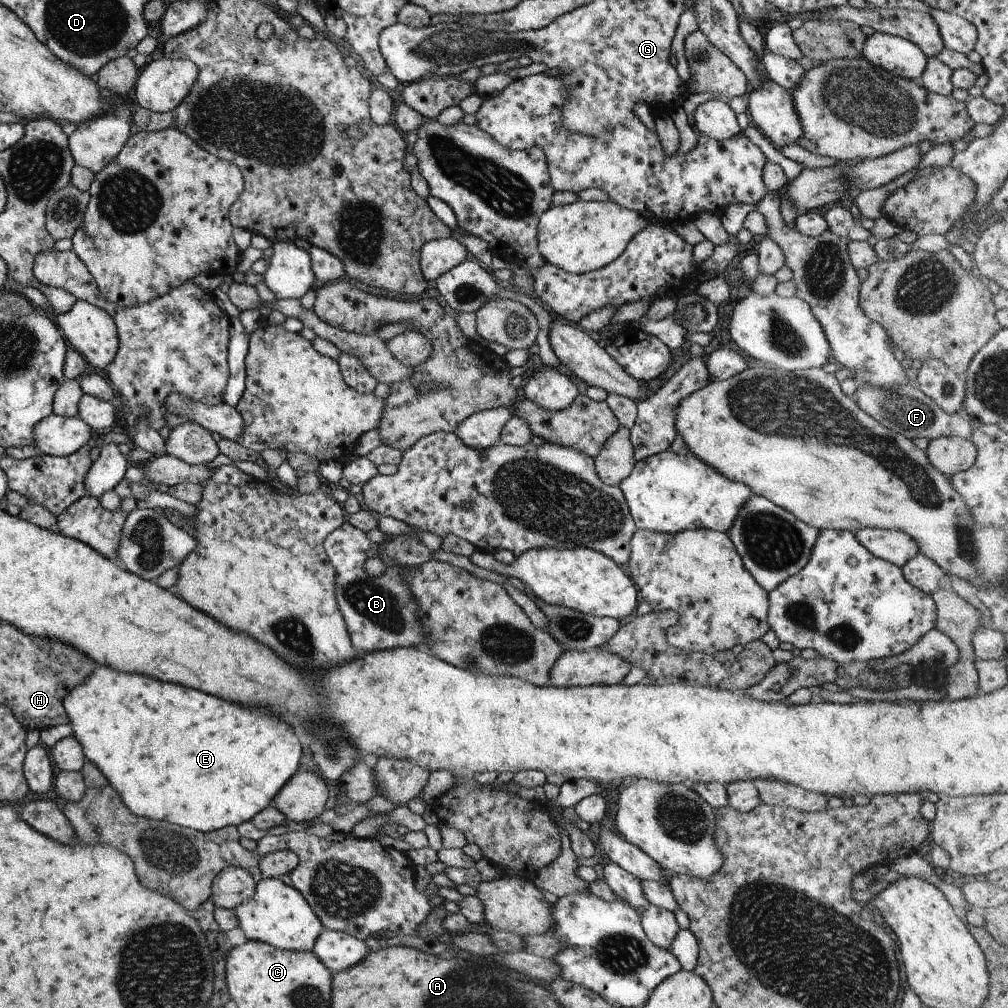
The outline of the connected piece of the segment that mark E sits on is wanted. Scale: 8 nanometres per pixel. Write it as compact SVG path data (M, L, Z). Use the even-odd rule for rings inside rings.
M95 666L93 672L81 684L78 684L65 694L62 705L71 724L72 735L79 742L83 756L91 762L101 774L105 777L107 785L111 786L123 806L133 816L153 819L156 821L167 821L171 824L198 830L208 833L224 826L239 826L242 822L247 822L257 814L259 810L263 810L265 806L269 806L271 798L277 791L296 773L299 764L299 756L301 756L302 747L299 745L297 736L293 734L293 729L289 728L281 718L277 718L275 714L271 714L267 708L247 708L247 706L239 706L232 702L225 702L220 698L191 688L183 688L179 684L169 684L168 682L157 682L154 678L147 676L139 676L139 674L127 674L124 672L115 672L107 666Z

